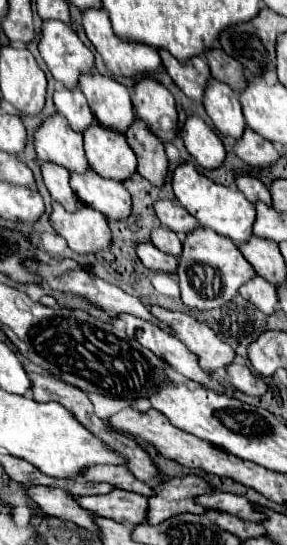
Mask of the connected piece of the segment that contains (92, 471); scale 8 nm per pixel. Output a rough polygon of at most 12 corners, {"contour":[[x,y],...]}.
{"contour":[[88,466],[80,478],[114,488],[154,494],[126,466]]}

